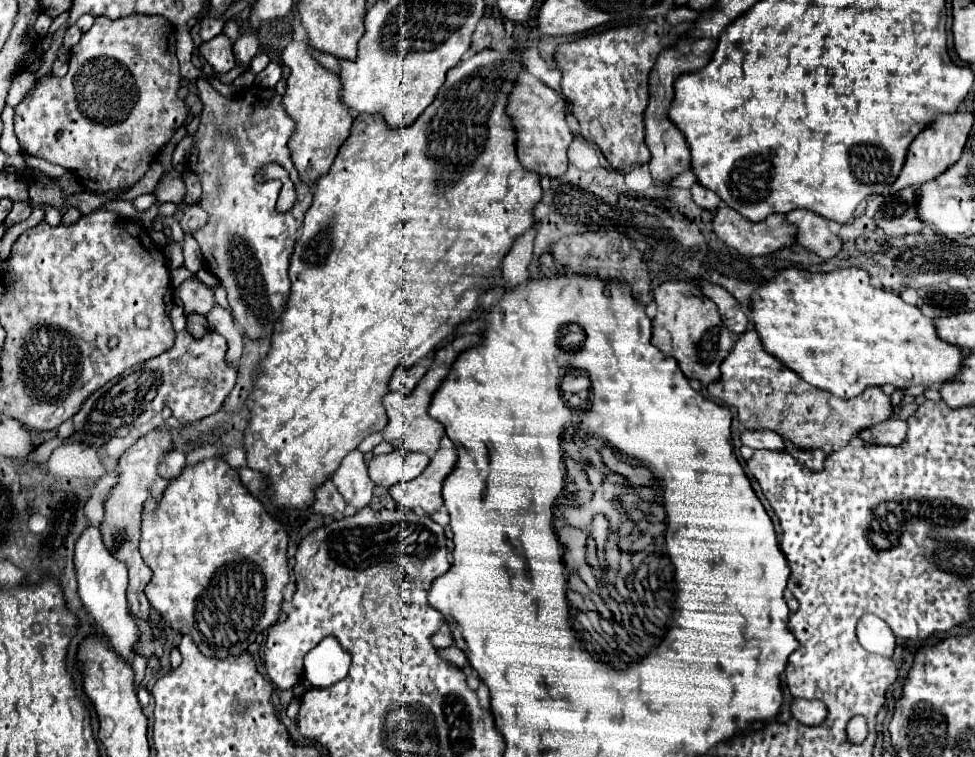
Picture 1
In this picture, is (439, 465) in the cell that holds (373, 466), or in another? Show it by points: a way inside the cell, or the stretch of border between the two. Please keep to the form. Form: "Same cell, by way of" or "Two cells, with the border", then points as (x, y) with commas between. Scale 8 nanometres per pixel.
Two cells, with the border (388, 488), (419, 477), (427, 468), (430, 456)

